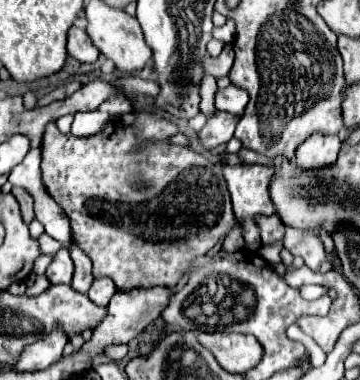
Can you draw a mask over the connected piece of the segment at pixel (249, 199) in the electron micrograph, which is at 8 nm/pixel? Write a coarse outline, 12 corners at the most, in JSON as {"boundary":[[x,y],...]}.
{"boundary":[[223,164],[245,248],[261,248],[255,214],[273,214],[271,166]]}

